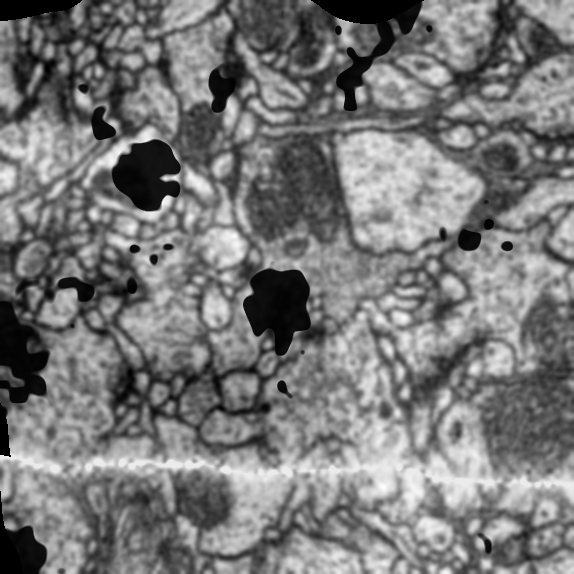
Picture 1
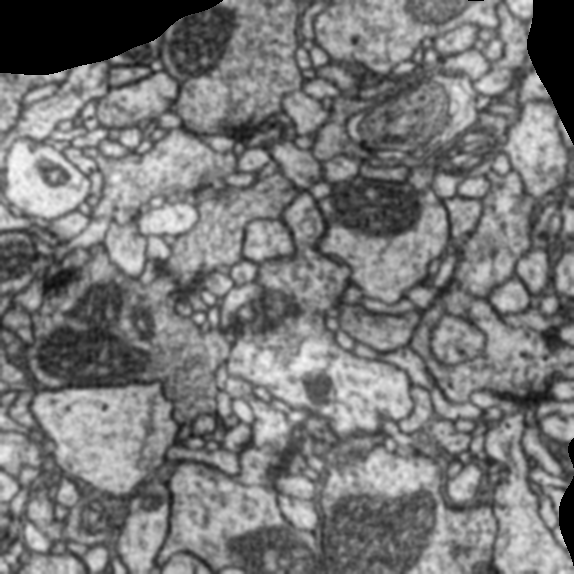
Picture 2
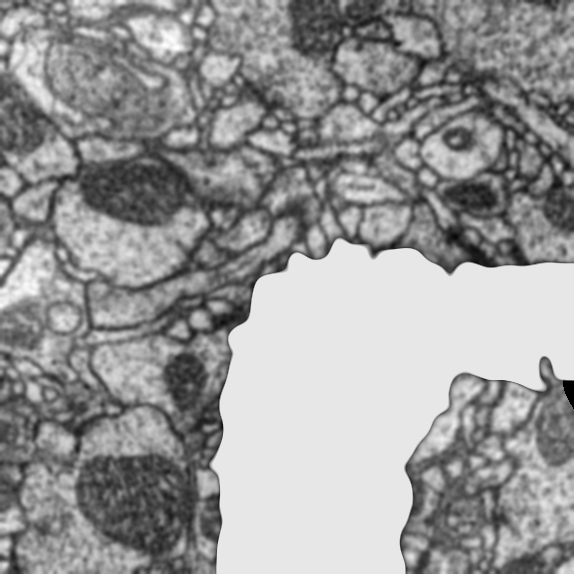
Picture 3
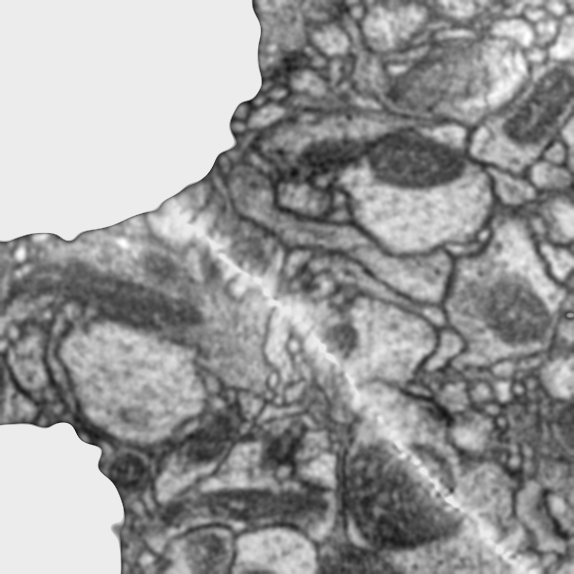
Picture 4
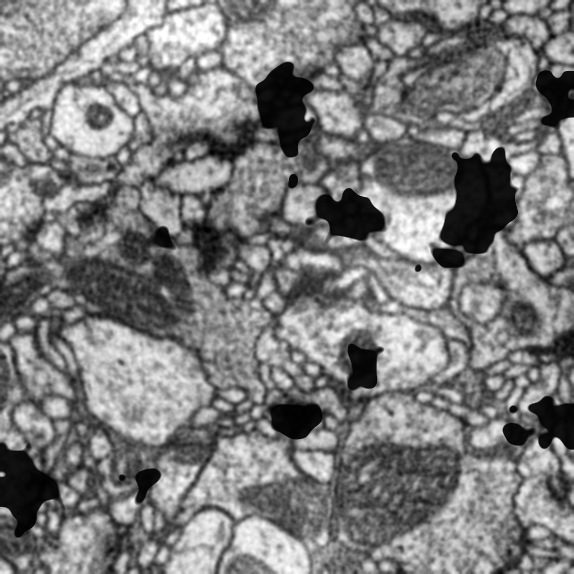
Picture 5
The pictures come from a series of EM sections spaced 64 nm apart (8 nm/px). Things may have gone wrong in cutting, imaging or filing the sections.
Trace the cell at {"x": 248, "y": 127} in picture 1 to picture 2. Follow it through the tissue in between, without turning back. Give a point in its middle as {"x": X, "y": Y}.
{"x": 32, "y": 298}

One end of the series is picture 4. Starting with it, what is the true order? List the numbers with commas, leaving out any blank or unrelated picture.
4, 3, 5, 2, 1

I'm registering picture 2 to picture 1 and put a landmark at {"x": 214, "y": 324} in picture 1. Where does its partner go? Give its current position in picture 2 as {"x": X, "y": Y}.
{"x": 191, "y": 215}

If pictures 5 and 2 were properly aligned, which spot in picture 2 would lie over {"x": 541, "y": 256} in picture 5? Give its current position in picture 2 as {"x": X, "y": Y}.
{"x": 504, "y": 295}

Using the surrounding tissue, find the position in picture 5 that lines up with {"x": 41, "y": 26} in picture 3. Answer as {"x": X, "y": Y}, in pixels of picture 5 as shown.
{"x": 505, "y": 32}

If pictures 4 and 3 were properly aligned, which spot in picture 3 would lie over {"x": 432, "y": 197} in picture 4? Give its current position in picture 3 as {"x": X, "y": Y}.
{"x": 113, "y": 230}

